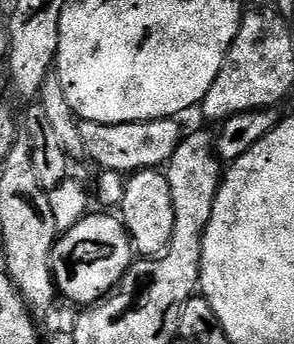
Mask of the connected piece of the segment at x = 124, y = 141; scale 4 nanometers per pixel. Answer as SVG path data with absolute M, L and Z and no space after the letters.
M172 117L158 121L136 121L135 123L95 123L81 121L79 135L83 135L83 147L87 147L87 158L94 161L98 170L106 173L132 175L140 169L160 170L168 166L171 155L179 147L183 136L182 122Z

